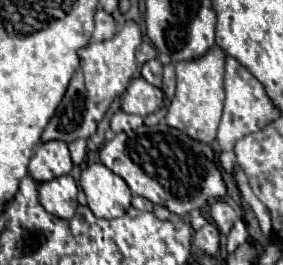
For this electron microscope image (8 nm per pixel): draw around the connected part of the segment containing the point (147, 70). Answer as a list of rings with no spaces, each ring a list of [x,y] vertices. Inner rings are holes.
[[[149,60],[141,66],[141,76],[153,84],[153,86],[161,86],[163,80],[163,64],[159,60]]]

